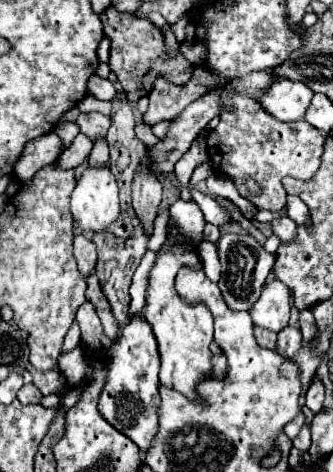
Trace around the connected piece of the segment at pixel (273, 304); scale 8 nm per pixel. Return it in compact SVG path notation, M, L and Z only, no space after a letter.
M278 279L266 281L260 299L250 309L250 317L264 329L282 331L290 319L290 289Z

